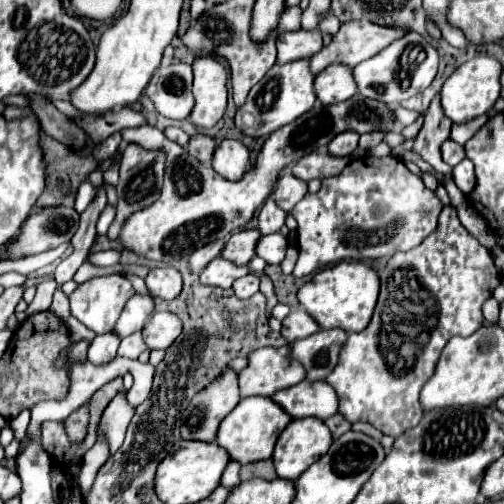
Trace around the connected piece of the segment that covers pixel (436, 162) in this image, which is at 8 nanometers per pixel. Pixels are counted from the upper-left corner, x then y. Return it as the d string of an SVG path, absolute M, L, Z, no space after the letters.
M440 94L434 96L428 114L424 118L424 126L414 140L414 150L440 174L452 176L452 168L440 158L440 146L450 138L450 122L444 118L444 110L440 110Z

